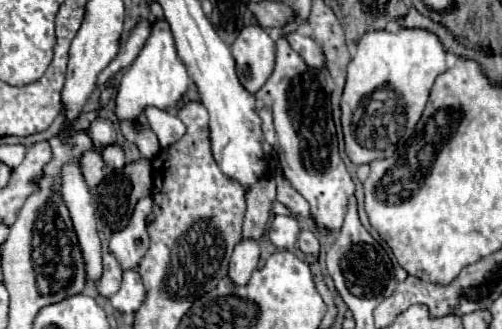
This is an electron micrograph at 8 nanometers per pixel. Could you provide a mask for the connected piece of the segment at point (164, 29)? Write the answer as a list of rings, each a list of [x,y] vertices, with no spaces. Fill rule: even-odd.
[[[156,22],[150,38],[146,40],[146,46],[142,48],[130,70],[120,80],[116,94],[116,116],[118,120],[130,120],[138,128],[140,126],[138,118],[144,114],[146,108],[150,106],[160,110],[174,108],[184,98],[188,86],[190,86],[190,76],[186,72],[186,66],[176,54],[168,22]]]

